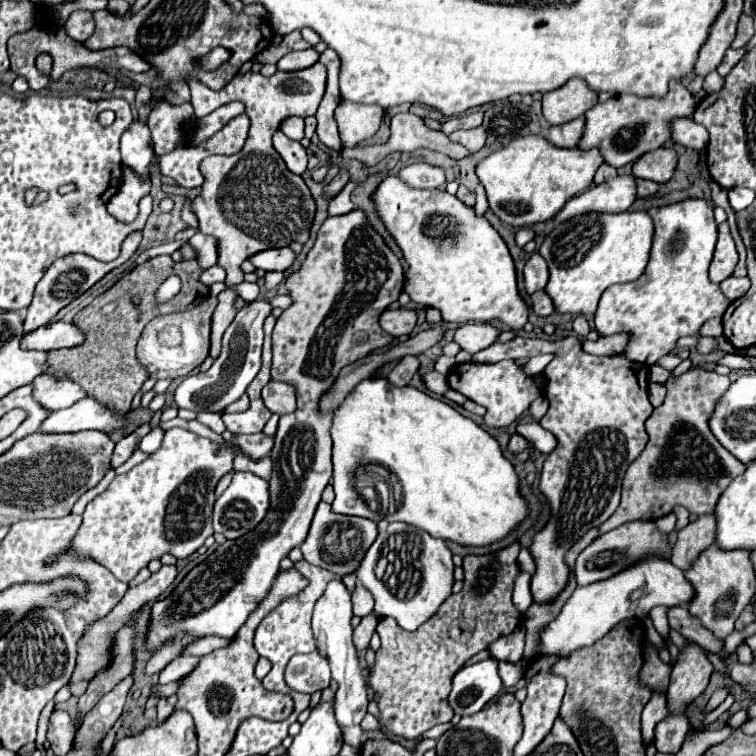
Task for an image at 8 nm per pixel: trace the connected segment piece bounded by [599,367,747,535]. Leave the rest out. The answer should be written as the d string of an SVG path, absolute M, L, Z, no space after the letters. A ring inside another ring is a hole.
M691 367L683 375L669 375L665 383L665 401L653 409L645 423L649 443L627 469L621 505L603 525L599 525L601 535L627 521L655 521L665 515L665 503L667 513L671 513L675 507L685 507L689 513L697 515L713 513L721 493L747 469L747 465L727 453L727 449L723 449L707 429L707 417L711 415L715 401L727 391L729 385L729 377L705 371L701 367Z

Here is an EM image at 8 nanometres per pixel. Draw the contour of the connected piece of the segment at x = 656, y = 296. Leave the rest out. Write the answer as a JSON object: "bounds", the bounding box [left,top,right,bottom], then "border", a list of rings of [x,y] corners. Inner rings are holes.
{"bounds":[595,197,731,367],"border":[[[689,197],[673,205],[651,207],[647,213],[651,213],[651,219],[655,225],[649,265],[637,281],[611,285],[611,289],[603,293],[599,301],[599,309],[595,313],[595,329],[599,331],[599,335],[613,335],[621,331],[633,333],[633,339],[625,347],[625,355],[635,362],[650,367],[659,359],[659,355],[663,357],[665,353],[671,353],[675,349],[675,343],[679,337],[697,335],[707,319],[723,317],[731,301],[723,295],[719,285],[711,283],[707,277],[707,269],[713,259],[713,249],[717,241],[717,223],[713,217],[711,203],[699,197]]]}

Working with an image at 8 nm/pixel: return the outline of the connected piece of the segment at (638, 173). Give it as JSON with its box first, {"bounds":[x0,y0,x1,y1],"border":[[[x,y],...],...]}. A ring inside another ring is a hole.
{"bounds":[631,147,677,183],"border":[[[659,147],[659,149],[653,149],[653,151],[645,153],[643,157],[639,157],[633,163],[631,173],[635,177],[641,177],[641,179],[651,179],[655,183],[665,183],[665,181],[671,179],[675,165],[677,165],[675,151],[669,149],[669,147]]]}

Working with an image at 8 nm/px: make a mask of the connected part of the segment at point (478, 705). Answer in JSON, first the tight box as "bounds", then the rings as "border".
{"bounds":[449,659,503,715],"border":[[[495,659],[479,661],[463,667],[453,677],[453,689],[449,695],[449,705],[457,715],[473,715],[483,709],[503,689],[499,677],[499,663]]]}

